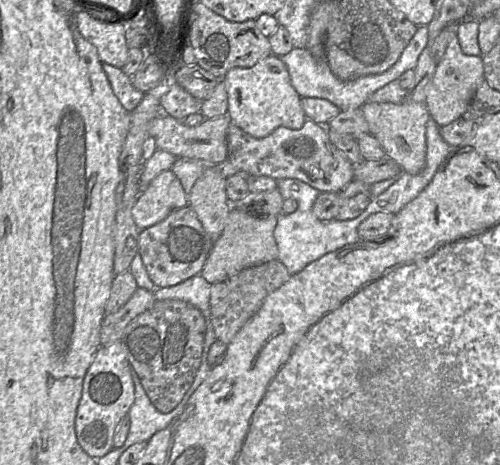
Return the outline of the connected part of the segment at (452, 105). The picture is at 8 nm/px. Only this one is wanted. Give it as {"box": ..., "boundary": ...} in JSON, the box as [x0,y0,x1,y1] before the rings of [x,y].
{"box":[425,25,484,127],"boundary":[[[453,25],[445,54],[437,63],[433,77],[427,85],[425,104],[430,117],[440,127],[458,119],[467,110],[478,87],[484,80],[482,57],[466,55],[462,52],[455,32],[455,25]]]}

